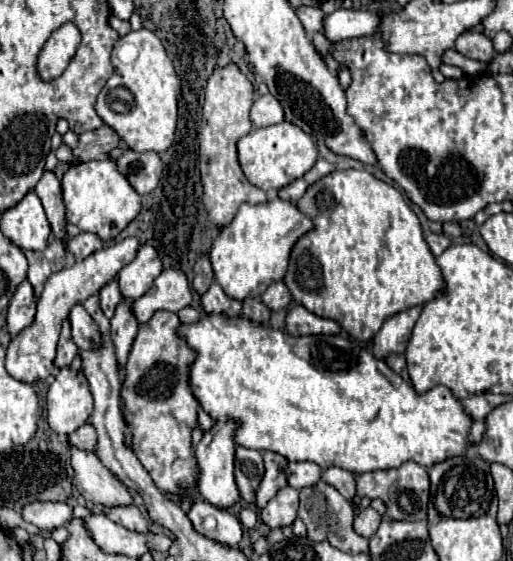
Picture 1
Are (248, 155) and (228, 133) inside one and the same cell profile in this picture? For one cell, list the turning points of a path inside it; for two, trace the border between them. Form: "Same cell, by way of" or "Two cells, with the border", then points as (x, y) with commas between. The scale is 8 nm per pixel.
Two cells, with the border (253, 127), (249, 134), (238, 140), (238, 160), (248, 182), (269, 194)

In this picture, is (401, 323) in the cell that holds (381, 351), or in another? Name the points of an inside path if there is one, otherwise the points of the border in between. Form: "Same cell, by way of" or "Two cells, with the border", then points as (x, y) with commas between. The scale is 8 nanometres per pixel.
Same cell, by way of (382, 340)

